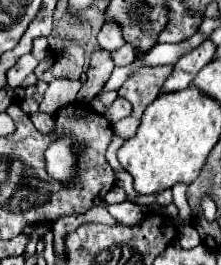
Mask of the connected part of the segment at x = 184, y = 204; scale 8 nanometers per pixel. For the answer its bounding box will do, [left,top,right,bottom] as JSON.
[172,183,190,219]

